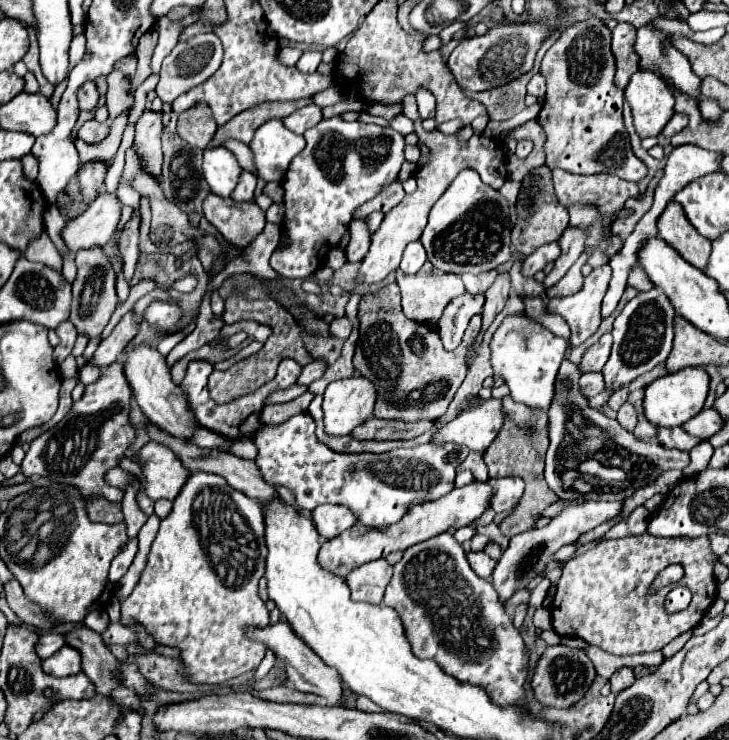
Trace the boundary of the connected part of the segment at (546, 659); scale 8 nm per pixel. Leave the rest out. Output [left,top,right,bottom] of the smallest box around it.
[530,643,596,709]

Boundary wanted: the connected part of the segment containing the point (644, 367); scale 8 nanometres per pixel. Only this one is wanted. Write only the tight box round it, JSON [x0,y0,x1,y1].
[604,287,676,389]

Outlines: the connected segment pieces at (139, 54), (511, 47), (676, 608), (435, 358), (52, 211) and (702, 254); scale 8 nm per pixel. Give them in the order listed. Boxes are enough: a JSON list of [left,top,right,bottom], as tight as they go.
[[130,29,158,93],[448,23,550,91],[666,587,692,613],[354,283,482,421],[44,204,69,256],[658,201,710,269]]

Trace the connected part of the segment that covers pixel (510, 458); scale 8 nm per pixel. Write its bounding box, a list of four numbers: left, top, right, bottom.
[484,397,558,539]

